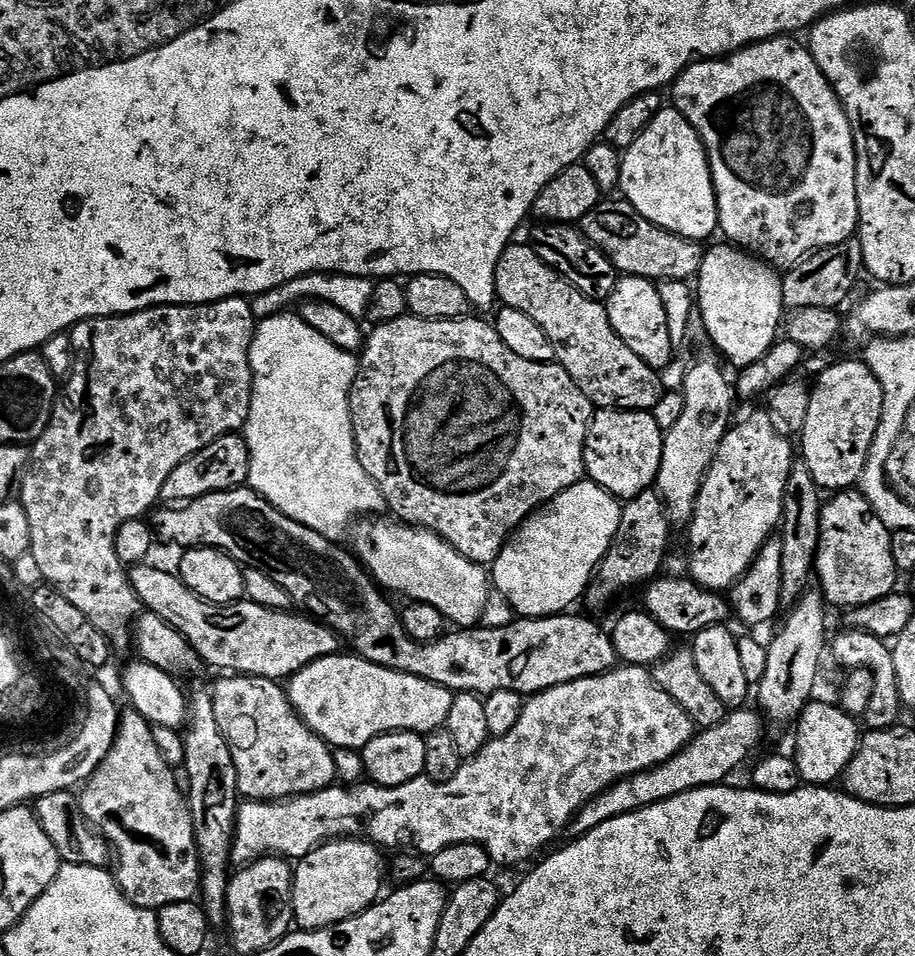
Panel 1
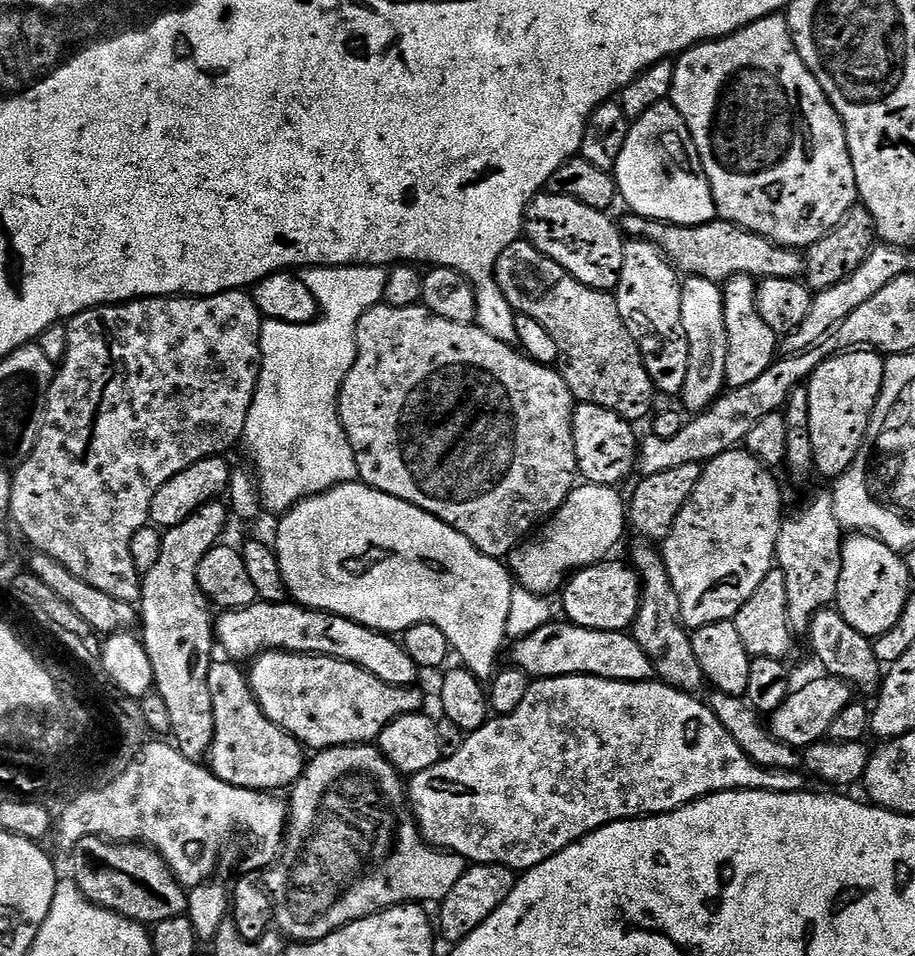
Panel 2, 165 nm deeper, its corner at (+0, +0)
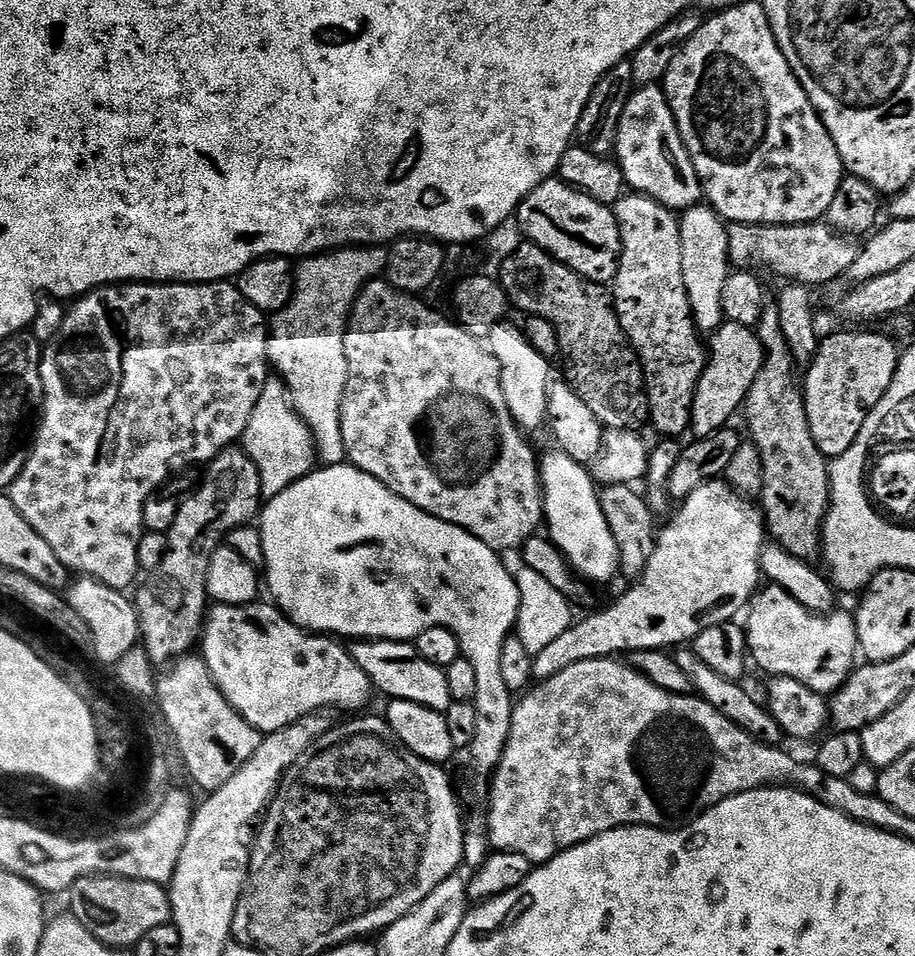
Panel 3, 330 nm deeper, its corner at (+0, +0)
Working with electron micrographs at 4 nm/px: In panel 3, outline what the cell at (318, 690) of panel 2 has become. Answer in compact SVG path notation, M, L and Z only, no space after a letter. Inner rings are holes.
M216 604L207 609L202 655L226 702L261 734L282 730L312 712L341 708L356 714L367 709L374 689L351 651L327 635L309 634L268 604Z

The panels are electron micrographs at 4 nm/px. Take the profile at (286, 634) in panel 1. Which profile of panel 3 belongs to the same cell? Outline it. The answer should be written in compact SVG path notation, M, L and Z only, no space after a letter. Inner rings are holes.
M356 640L353 645L350 651L354 662L362 666L362 674L370 678L373 689L377 693L385 692L388 700L418 702L422 706L430 706L430 710L443 713L452 704L445 669L434 666L434 662L426 662L426 658L418 654L415 643L403 640Z

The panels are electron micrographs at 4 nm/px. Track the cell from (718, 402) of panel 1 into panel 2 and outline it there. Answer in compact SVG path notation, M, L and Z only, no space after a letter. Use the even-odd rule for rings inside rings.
M688 276L680 285L682 326L688 339L688 369L682 393L683 407L699 414L709 409L726 388L726 354L728 335L724 321L724 293L721 285L701 276Z

